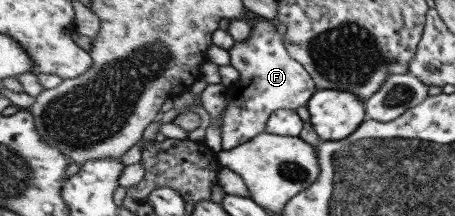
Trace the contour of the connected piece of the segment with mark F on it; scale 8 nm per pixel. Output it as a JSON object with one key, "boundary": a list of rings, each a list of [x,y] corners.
{"boundary":[[[253,16],[253,26],[248,37],[241,42],[234,41],[229,48],[229,65],[238,71],[237,86],[240,88],[238,95],[229,97],[228,105],[221,110],[219,119],[220,147],[222,150],[229,150],[239,146],[243,142],[251,140],[253,136],[264,131],[268,116],[277,109],[294,110],[299,106],[305,106],[309,98],[316,92],[317,88],[306,70],[289,56],[288,50],[282,42],[282,36],[275,31],[275,22],[269,19]]]}

